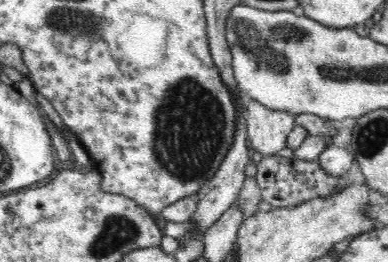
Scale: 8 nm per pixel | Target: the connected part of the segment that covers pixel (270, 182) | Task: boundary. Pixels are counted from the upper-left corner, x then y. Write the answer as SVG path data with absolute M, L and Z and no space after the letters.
M265 156L258 163L256 176L252 177L261 192L261 199L275 207L295 207L301 200L308 200L317 194L326 196L342 180L339 176L327 174L317 161L287 159L280 156Z

